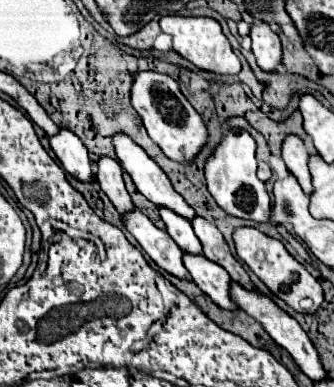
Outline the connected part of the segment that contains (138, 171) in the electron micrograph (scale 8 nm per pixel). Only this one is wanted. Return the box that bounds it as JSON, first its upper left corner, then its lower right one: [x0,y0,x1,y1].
[113,134,197,222]

